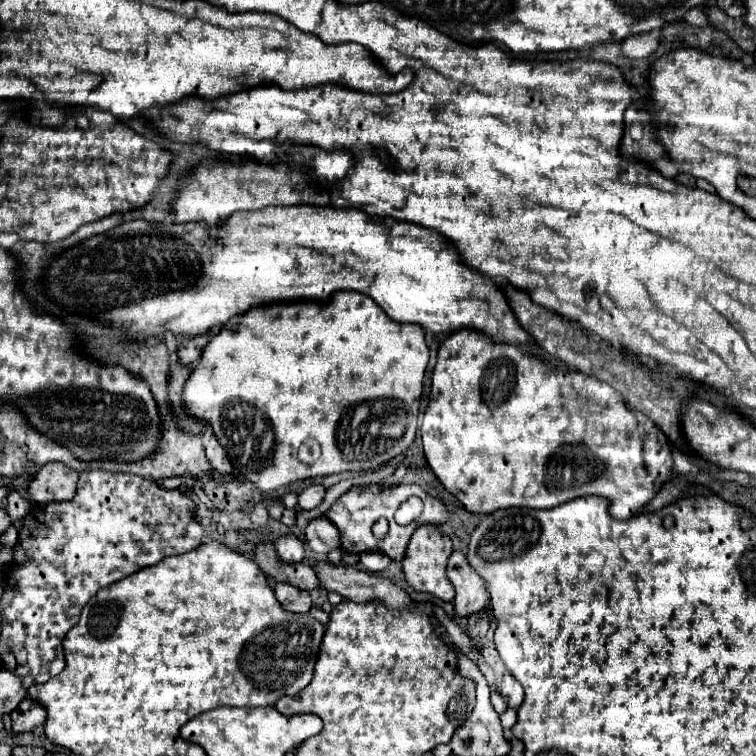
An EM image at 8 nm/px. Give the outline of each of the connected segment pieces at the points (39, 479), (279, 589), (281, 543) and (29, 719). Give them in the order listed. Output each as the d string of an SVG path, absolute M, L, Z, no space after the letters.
M60 462L44 464L28 486L28 494L38 504L72 500L76 494L78 472Z
M276 584L274 592L276 592L276 598L282 604L282 608L288 610L288 612L300 614L300 612L308 612L310 606L312 606L310 592L300 590L300 588L292 586L292 584Z
M294 534L280 536L274 542L274 546L276 546L278 554L280 554L280 560L286 562L286 564L296 564L296 562L304 560L304 544Z
M24 698L10 716L12 716L14 734L32 732L36 726L42 726L46 720L44 704L36 704L36 700L28 700L28 698Z

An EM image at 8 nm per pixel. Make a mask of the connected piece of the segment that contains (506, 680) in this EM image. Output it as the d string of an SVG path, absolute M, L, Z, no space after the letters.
M504 674L500 694L506 700L508 708L514 708L514 710L518 710L520 704L522 704L522 700L524 700L524 690L522 690L520 682L512 674Z

